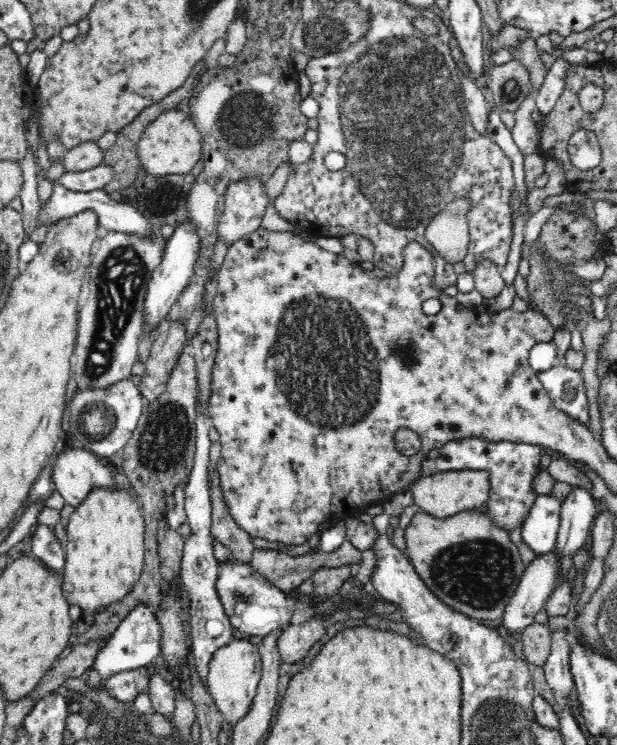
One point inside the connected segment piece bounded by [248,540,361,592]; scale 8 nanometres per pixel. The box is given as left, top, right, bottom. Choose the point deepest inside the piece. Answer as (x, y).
(287, 572)

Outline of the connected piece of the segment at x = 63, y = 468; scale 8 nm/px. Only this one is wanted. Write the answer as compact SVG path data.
M81 445L60 452L52 469L51 477L54 483L54 490L64 498L65 504L74 507L83 502L93 487L115 486L112 481L112 475L110 475L110 467L104 467L91 451L88 451Z

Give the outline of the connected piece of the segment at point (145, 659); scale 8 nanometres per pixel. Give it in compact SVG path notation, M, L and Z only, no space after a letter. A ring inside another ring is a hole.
M140 604L138 608L134 608L130 615L122 620L119 628L113 633L113 636L105 643L105 645L97 653L97 658L92 663L91 670L95 670L100 678L100 684L96 688L88 686L89 679L86 677L86 690L100 692L107 690L107 681L116 677L116 674L122 672L132 672L132 670L140 670L144 666L151 664L152 660L158 658L160 653L160 636L162 636L162 626L152 613L150 606Z

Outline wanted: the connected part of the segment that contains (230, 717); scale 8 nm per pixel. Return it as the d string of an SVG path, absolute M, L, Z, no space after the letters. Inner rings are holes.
M234 639L229 646L220 648L216 652L215 658L208 666L210 667L210 672L208 672L210 695L230 728L234 729L234 726L244 719L252 708L261 680L261 661L258 647L254 647L247 640Z

